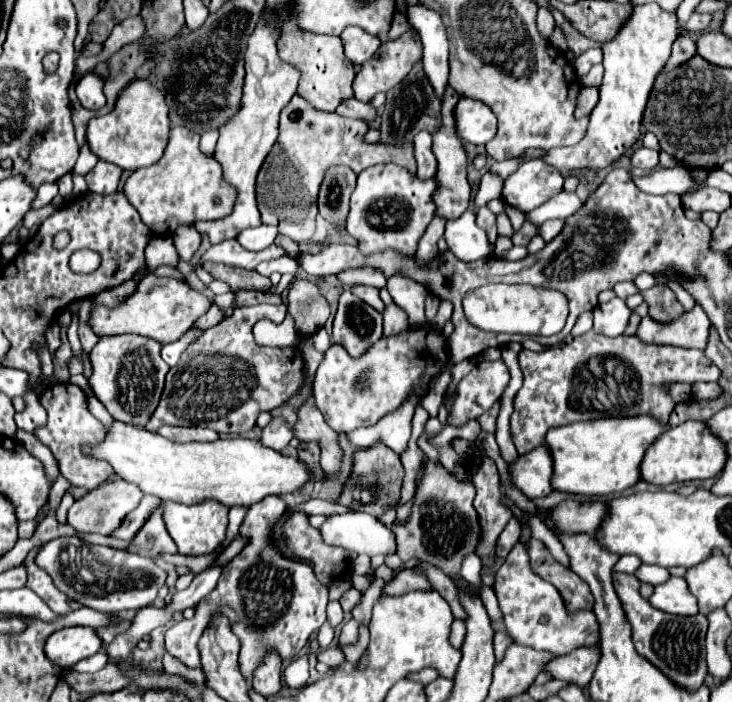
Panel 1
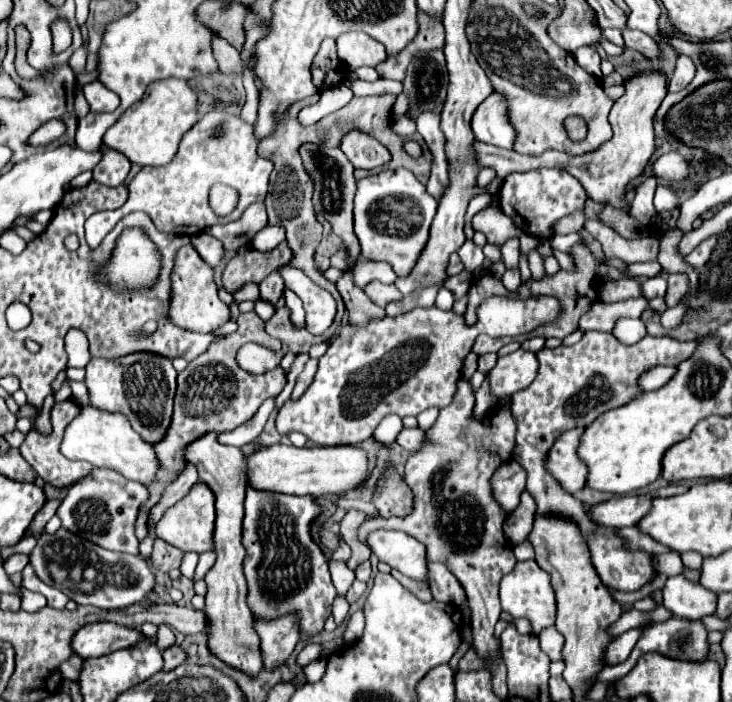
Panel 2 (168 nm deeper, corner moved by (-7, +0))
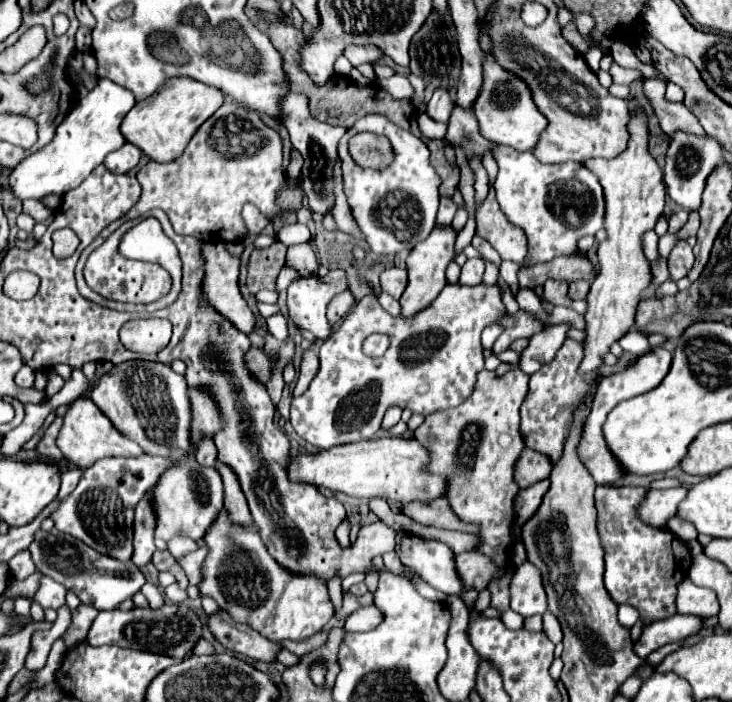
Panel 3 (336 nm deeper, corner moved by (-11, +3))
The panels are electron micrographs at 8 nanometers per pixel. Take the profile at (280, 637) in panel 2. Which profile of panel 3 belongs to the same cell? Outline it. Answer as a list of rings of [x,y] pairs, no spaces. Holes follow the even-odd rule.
[[[222,511],[214,525],[208,529],[204,543],[210,551],[204,561],[204,581],[200,583],[200,593],[214,597],[220,609],[226,609],[234,621],[250,625],[270,641],[304,641],[322,631],[322,627],[334,615],[326,583],[316,577],[298,577],[282,569],[268,555],[256,525],[232,525],[226,517],[226,511]],[[208,541],[216,541],[214,547],[210,547]],[[236,551],[244,551],[244,555],[248,555],[248,565],[240,563],[238,557],[232,557]]]

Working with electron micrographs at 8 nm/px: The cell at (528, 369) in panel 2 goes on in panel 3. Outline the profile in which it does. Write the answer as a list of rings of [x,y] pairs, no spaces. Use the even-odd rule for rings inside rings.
[[[550,325],[544,331],[540,331],[538,335],[534,335],[528,343],[528,347],[520,353],[520,361],[518,367],[524,373],[534,375],[542,365],[550,363],[556,355],[556,351],[562,347],[564,339],[566,339],[566,331],[568,325]]]

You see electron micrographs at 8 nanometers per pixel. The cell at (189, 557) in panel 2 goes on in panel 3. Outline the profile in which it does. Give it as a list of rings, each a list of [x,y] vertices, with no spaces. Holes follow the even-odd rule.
[[[174,537],[174,541],[168,541],[168,551],[176,557],[176,559],[182,559],[184,555],[188,553],[194,553],[198,549],[198,543],[194,543],[192,539],[186,539],[186,537]]]

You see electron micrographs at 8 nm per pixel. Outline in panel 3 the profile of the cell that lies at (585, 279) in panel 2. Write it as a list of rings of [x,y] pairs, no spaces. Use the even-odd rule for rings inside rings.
[[[520,309],[520,311],[514,315],[514,323],[506,325],[504,331],[502,331],[502,335],[494,341],[492,351],[494,351],[494,353],[506,351],[508,345],[510,345],[514,339],[518,339],[518,337],[526,337],[526,339],[530,339],[530,337],[536,335],[540,329],[544,329],[544,325],[540,323],[540,319]]]

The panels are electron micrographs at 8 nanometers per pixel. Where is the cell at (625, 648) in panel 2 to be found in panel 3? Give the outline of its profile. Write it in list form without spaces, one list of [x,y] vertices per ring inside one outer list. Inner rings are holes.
[[[672,615],[660,621],[652,621],[650,625],[646,625],[642,629],[640,639],[634,643],[634,653],[640,659],[646,659],[646,655],[650,655],[652,651],[656,651],[658,647],[672,643],[672,641],[680,641],[686,639],[694,633],[700,631],[700,617],[694,615]]]

